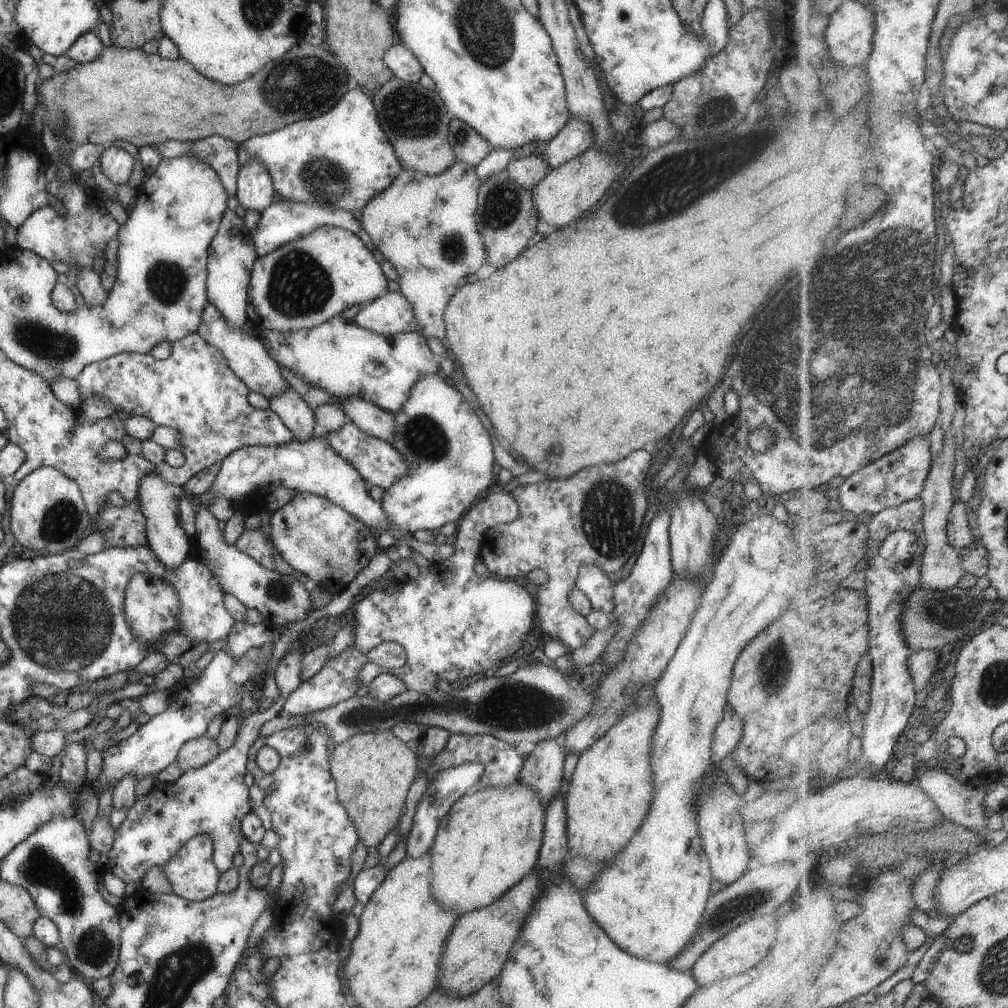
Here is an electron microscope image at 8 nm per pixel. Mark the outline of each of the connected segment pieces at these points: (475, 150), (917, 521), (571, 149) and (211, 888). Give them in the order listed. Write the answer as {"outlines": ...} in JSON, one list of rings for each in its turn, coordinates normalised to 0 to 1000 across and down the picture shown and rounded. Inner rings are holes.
{"outlines":[[[[446,118],[443,139],[452,159],[464,163],[467,167],[471,167],[486,150],[486,143],[455,118]]],[[[914,494],[900,497],[891,503],[879,504],[865,511],[861,520],[863,536],[878,536],[885,528],[901,526],[918,538],[917,500]]],[[[566,115],[561,120],[555,131],[544,140],[538,156],[546,169],[576,153],[589,141],[587,129],[582,120]]],[[[206,827],[193,828],[185,833],[182,839],[160,859],[173,888],[188,894],[200,894],[214,886],[218,866],[211,858],[209,847],[211,847],[209,830]]]]}

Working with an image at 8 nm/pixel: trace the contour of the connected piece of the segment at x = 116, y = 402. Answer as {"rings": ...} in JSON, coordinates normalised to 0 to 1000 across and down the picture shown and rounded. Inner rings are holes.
{"rings":[[[195,329],[185,331],[182,335],[172,338],[170,351],[166,356],[156,357],[148,351],[141,352],[140,350],[118,350],[85,361],[73,376],[80,397],[88,392],[98,392],[111,401],[114,409],[118,407],[130,412],[140,412],[150,417],[152,421],[174,424],[180,433],[177,446],[183,452],[182,460],[172,464],[160,458],[154,462],[154,468],[159,475],[177,483],[182,483],[184,478],[197,466],[215,456],[220,456],[222,452],[237,443],[280,441],[293,437],[269,406],[257,407],[245,399],[244,393],[248,387],[229,369],[219,348],[210,341],[204,340]]]}

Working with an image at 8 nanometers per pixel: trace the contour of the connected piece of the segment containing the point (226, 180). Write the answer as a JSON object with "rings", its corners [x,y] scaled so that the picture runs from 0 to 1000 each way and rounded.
{"rings":[[[209,134],[194,140],[164,140],[153,147],[162,158],[184,154],[199,158],[215,172],[226,194],[231,194],[234,191],[234,175],[238,166],[234,154],[235,144],[217,134]]]}

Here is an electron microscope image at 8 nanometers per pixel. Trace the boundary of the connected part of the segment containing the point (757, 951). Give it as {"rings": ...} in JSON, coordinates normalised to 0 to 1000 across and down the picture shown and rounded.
{"rings":[[[753,909],[753,911],[747,910],[745,913],[740,913],[705,936],[688,955],[683,965],[693,979],[736,965],[739,960],[745,960],[747,956],[751,956],[757,950],[757,946],[765,940],[769,923],[771,923],[771,915],[767,909]]]}

